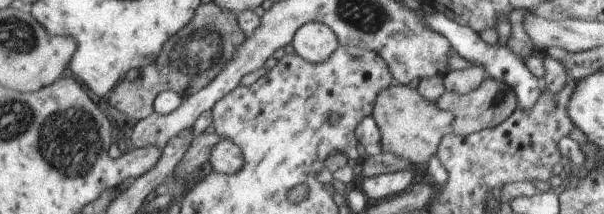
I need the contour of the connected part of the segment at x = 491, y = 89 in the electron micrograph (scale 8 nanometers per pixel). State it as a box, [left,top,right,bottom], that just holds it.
[436,77,518,136]

